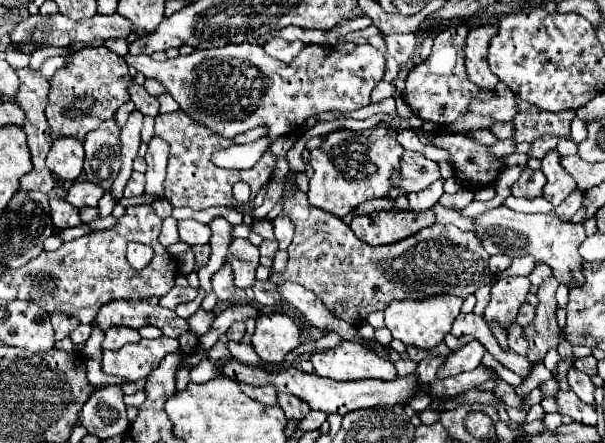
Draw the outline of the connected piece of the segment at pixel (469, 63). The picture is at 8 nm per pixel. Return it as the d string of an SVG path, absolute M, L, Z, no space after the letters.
M498 26L472 28L466 40L466 72L476 86L486 90L494 90L498 84L498 76L492 74L486 60L490 40L496 36L496 32Z

